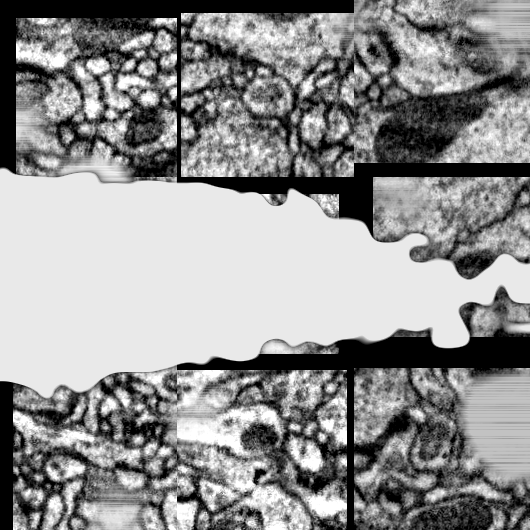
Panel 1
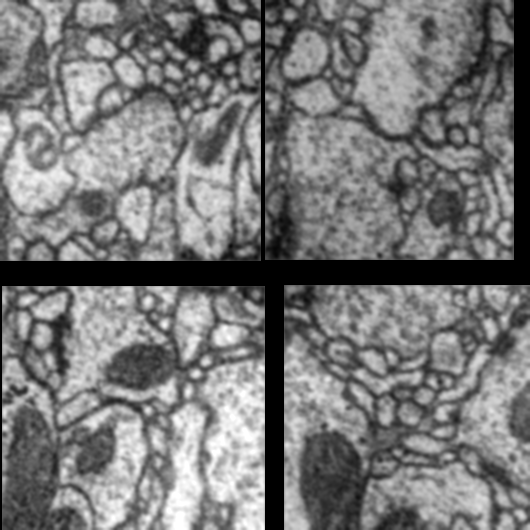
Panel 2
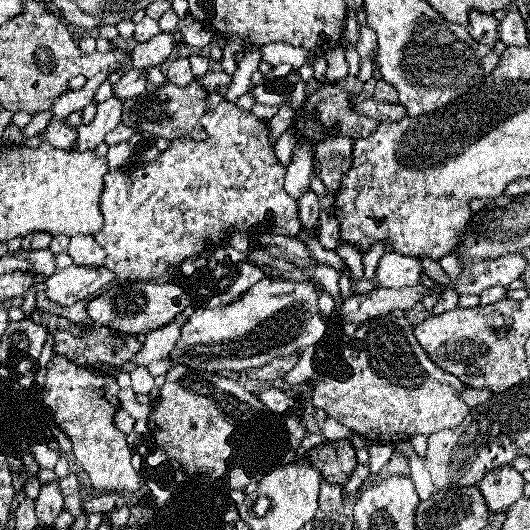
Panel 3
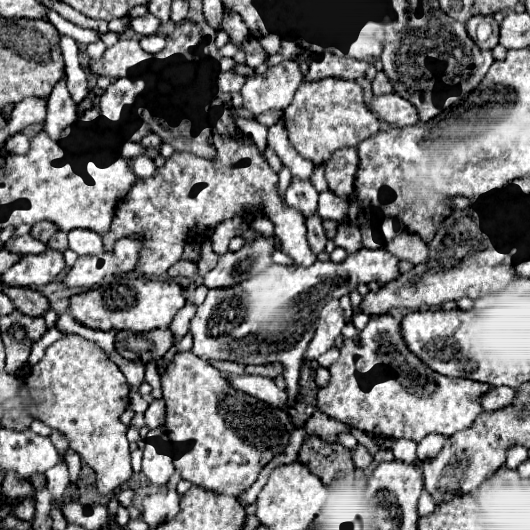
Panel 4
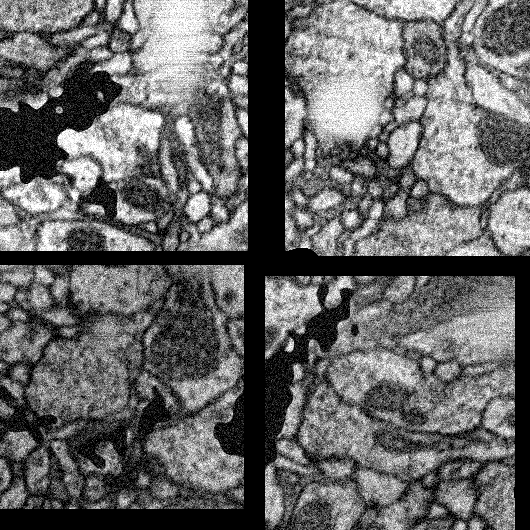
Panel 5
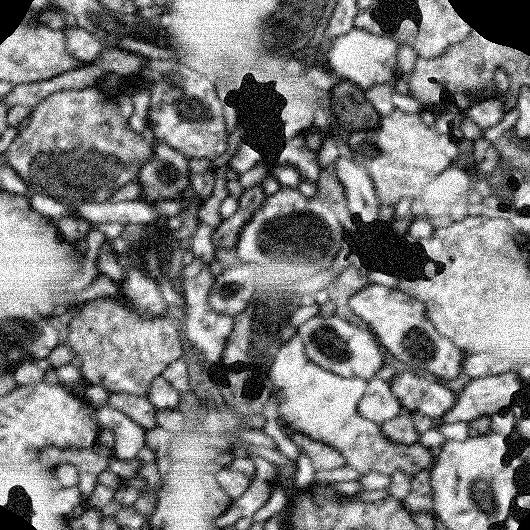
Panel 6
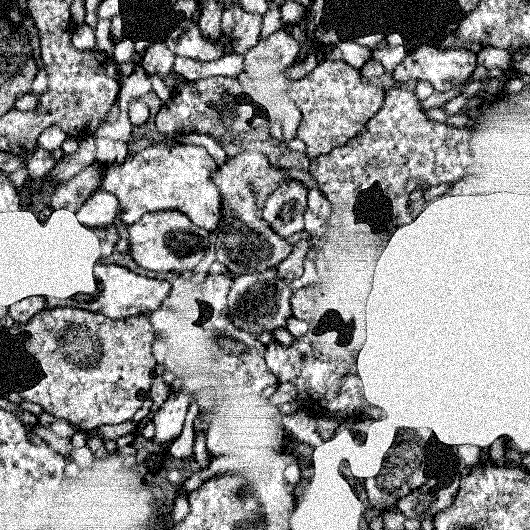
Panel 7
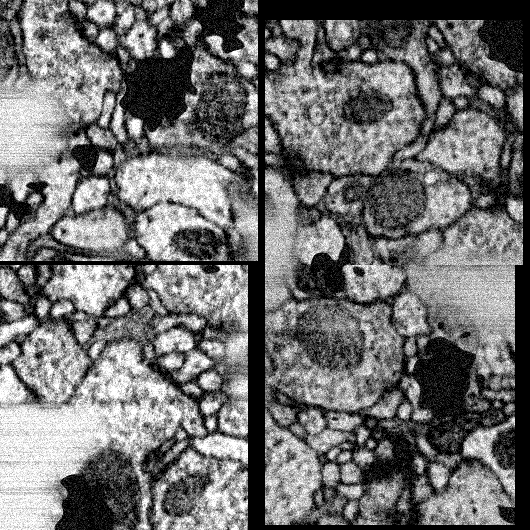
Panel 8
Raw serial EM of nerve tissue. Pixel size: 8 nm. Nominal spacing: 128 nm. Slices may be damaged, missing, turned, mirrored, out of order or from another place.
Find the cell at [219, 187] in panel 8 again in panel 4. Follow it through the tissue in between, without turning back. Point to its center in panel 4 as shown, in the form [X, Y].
[75, 192]

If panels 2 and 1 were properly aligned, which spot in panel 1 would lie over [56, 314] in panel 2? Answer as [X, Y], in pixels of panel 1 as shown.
[376, 460]

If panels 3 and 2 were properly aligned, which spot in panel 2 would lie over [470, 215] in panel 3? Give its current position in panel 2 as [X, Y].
[229, 493]

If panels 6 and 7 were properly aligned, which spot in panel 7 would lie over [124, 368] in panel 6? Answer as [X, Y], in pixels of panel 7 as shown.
[319, 99]

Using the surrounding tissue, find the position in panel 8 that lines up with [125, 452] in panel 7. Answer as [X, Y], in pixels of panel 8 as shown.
[374, 447]

